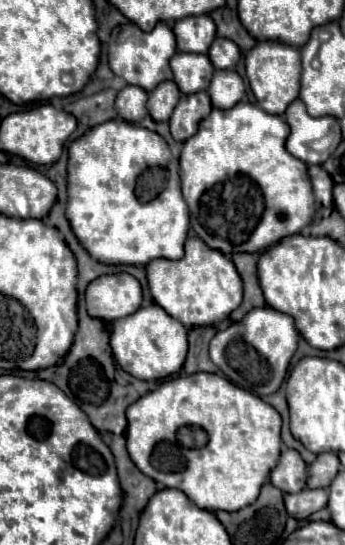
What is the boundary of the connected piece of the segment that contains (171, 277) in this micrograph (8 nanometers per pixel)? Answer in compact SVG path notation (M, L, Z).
M187 238L185 256L181 260L157 258L146 266L148 287L155 304L163 306L171 318L185 326L213 326L229 318L243 300L243 282L233 262L205 246L199 238Z

